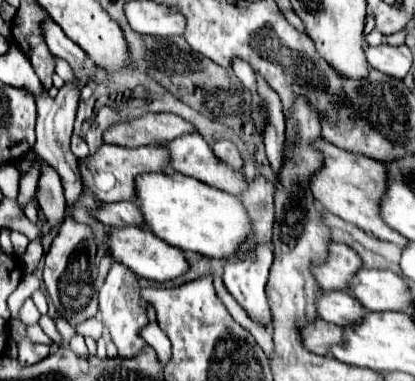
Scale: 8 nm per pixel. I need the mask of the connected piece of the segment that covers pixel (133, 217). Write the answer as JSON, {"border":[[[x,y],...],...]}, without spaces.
{"border":[[[111,202],[95,210],[95,218],[105,226],[143,226],[139,222],[139,206],[135,202]]]}

